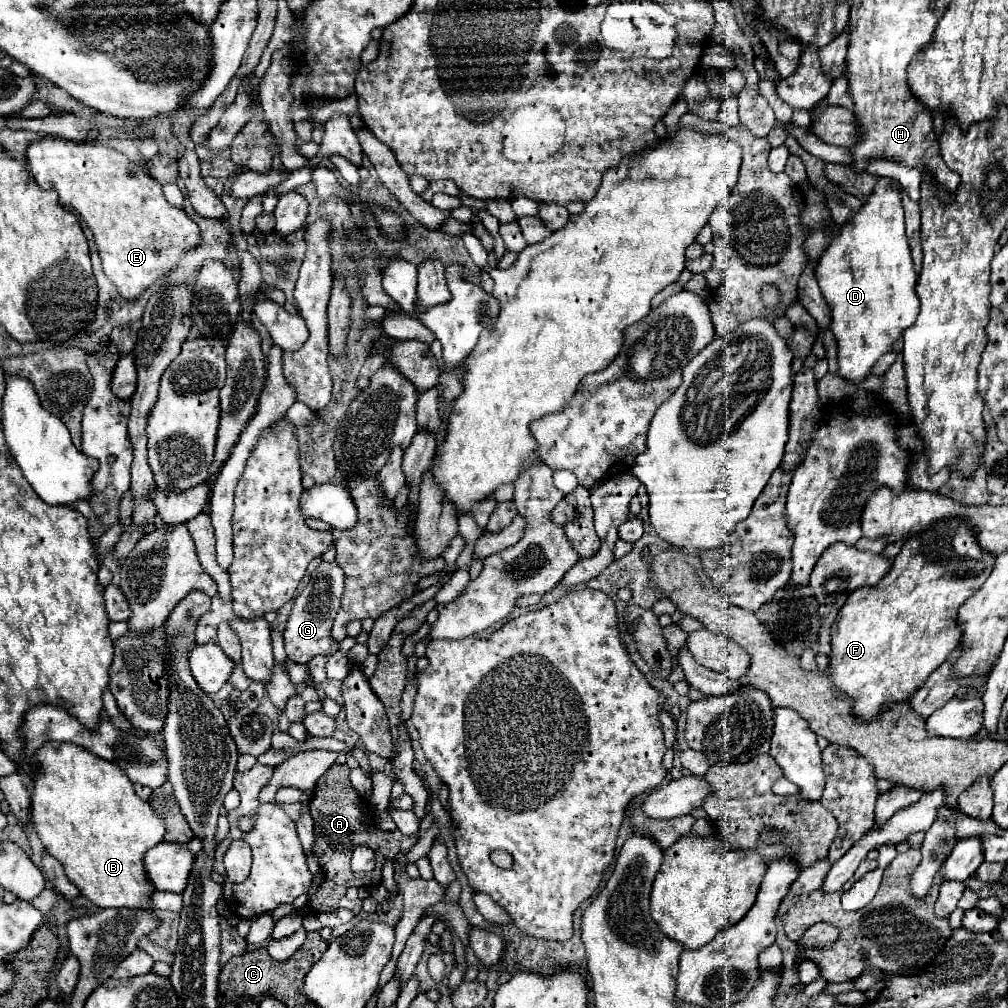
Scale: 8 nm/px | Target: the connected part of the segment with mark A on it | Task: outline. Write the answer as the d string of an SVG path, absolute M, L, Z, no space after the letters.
M333 765L329 767L329 771L325 771L325 775L321 775L321 779L317 781L317 797L311 799L309 803L311 813L313 813L313 821L315 821L315 845L313 845L313 857L317 859L317 865L321 869L321 875L325 875L319 883L317 895L311 895L307 901L309 911L317 911L317 913L331 913L337 909L339 899L345 895L345 891L351 885L373 885L377 881L381 881L381 871L379 865L373 869L371 875L355 875L351 871L351 853L355 847L359 845L367 845L371 847L375 853L381 853L381 863L385 857L391 857L391 861L395 859L395 855L399 851L409 851L415 843L417 837L407 837L401 835L401 831L381 831L377 827L373 829L365 829L361 825L361 817L365 813L365 805L361 803L359 795L355 793L355 789L349 783L349 767L347 765Z

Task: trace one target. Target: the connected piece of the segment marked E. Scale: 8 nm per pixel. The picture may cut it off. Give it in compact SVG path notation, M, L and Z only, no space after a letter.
M49 137L29 145L27 165L31 175L43 189L49 191L55 189L59 195L59 203L67 211L73 209L77 215L85 219L85 223L93 231L103 261L103 271L125 301L139 299L141 293L145 293L147 287L155 283L155 279L169 275L177 267L179 259L187 255L193 247L197 247L201 239L201 231L197 223L191 221L187 213L167 203L161 191L161 183L155 181L141 165L129 161L125 155L117 153L111 147L79 145L75 141L67 141L61 137Z

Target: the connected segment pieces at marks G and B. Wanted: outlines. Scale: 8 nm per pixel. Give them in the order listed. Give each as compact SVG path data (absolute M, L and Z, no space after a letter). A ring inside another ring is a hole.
M321 561L319 567L311 573L307 587L295 599L293 611L287 619L287 627L283 631L287 657L295 663L309 663L317 655L333 655L339 649L339 643L331 639L331 625L341 607L345 575L337 561Z
M45 743L35 751L37 769L33 773L31 791L31 825L45 849L63 865L69 881L97 907L149 907L149 895L153 887L147 881L143 869L143 855L163 841L165 825L133 791L133 783L115 763L83 751L75 743Z

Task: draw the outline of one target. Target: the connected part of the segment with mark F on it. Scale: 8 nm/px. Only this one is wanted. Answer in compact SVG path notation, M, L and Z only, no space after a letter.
M957 519L943 521L943 523L937 523L935 527L931 527L929 531L925 531L923 535L907 539L905 545L901 547L901 553L893 559L893 565L891 565L889 573L877 585L873 585L873 587L859 587L857 591L853 591L853 595L849 595L845 605L839 609L839 615L837 615L835 623L831 625L831 653L829 653L829 667L827 667L827 671L829 671L831 685L833 685L833 693L847 695L853 701L853 715L857 715L859 719L865 719L865 721L873 721L873 719L877 719L877 715L881 715L881 711L885 711L885 707L889 707L891 703L909 699L919 687L923 687L925 679L957 649L959 639L961 639L961 631L957 629L957 609L969 597L973 597L979 591L979 587L989 577L989 571L993 569L993 565L995 565L995 557L989 555L987 551L981 551L981 547L975 541L973 531L965 523L959 523Z

